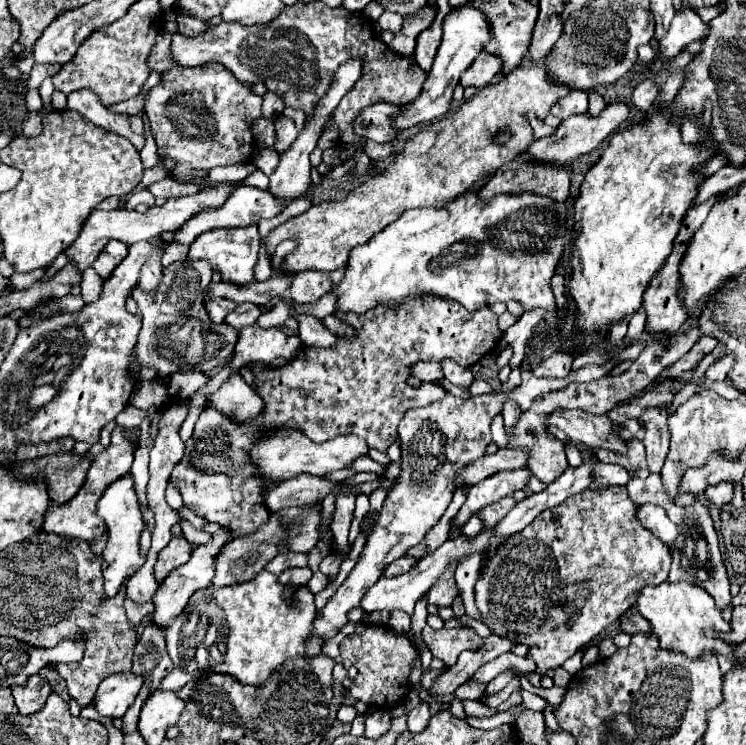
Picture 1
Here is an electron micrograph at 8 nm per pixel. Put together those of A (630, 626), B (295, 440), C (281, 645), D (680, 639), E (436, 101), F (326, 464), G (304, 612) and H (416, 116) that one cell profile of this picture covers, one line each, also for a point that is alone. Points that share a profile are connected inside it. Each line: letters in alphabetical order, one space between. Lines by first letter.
A
B F
C G
D
E H

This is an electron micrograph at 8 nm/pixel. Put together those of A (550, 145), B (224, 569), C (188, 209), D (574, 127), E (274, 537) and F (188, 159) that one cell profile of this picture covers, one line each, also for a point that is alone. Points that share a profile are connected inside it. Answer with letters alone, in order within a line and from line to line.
A D
B E
C
F

